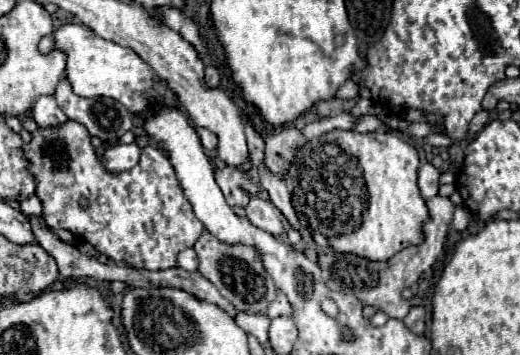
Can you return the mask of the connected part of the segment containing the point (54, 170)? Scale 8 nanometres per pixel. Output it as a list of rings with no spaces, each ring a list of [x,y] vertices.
[[[65,122],[59,128],[39,128],[31,142],[25,144],[29,170],[37,178],[35,194],[43,202],[43,218],[49,228],[69,230],[77,240],[89,242],[97,252],[107,256],[113,262],[125,262],[133,268],[145,270],[167,270],[177,266],[177,254],[185,248],[193,248],[205,226],[193,214],[189,200],[183,196],[183,190],[175,178],[175,170],[167,156],[155,148],[143,148],[143,160],[139,168],[127,172],[111,174],[103,168],[101,158],[91,146],[89,132],[79,122]]]

